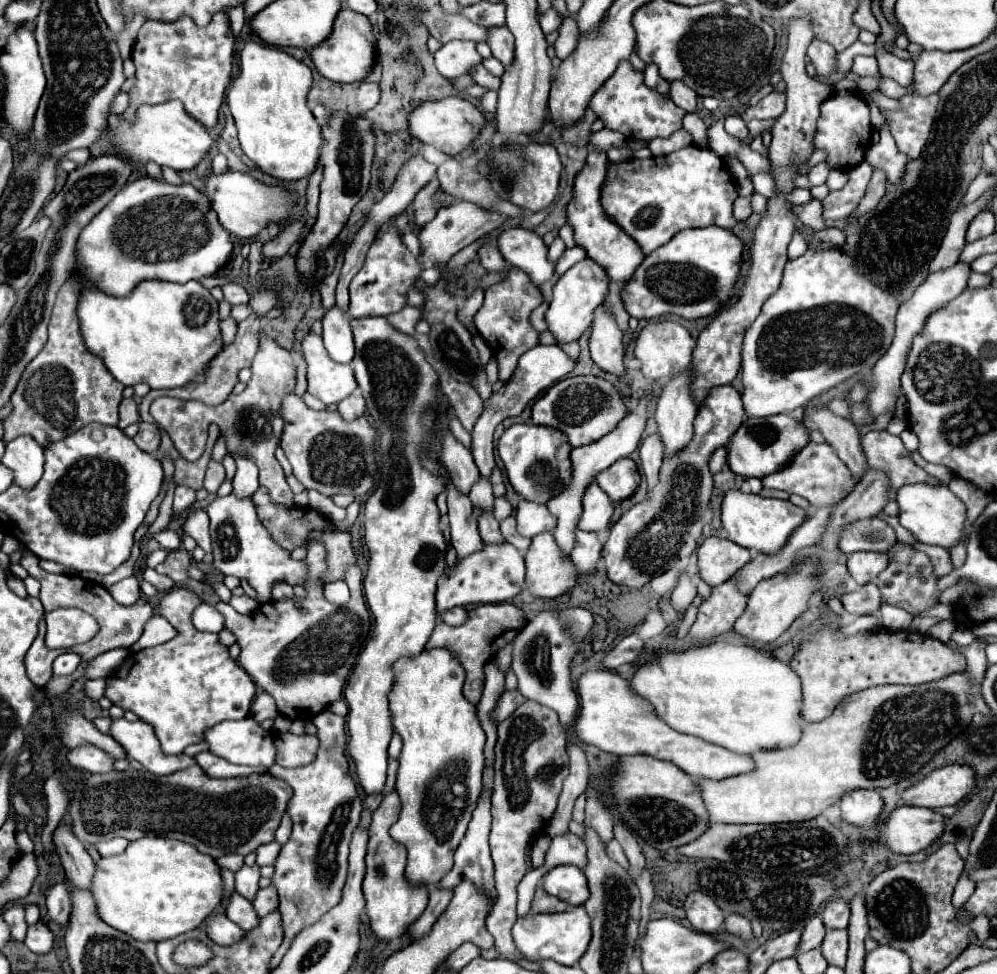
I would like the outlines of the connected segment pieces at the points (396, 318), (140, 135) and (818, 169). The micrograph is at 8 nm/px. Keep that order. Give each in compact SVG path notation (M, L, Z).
M406 306L406 308L402 308L400 312L388 316L388 320L390 320L392 326L398 328L400 332L414 334L414 332L416 332L414 328L416 328L416 324L422 320L422 314L424 314L422 306Z
M170 100L156 106L142 104L136 110L136 118L132 122L126 120L122 114L110 114L108 122L110 126L106 136L110 142L110 152L114 156L120 156L134 168L146 166L148 162L156 162L158 166L170 166L178 172L192 170L214 142L204 130L204 126L184 112L180 100Z
M820 162L820 164L816 164L816 166L808 172L808 180L810 180L812 186L820 186L820 184L826 184L828 174L830 174L830 166L828 166L826 162Z

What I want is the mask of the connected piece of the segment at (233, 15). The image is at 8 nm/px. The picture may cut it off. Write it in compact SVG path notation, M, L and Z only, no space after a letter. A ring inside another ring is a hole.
M240 4L240 6L232 8L232 10L228 12L228 16L230 16L232 34L234 34L234 36L240 36L240 32L242 32L242 26L244 26L244 20L246 20L246 14L244 14L244 4Z

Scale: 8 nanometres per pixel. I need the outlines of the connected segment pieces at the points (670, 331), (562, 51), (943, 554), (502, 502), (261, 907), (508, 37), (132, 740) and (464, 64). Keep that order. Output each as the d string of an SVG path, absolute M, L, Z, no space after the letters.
M662 320L662 322L652 322L640 330L640 334L634 342L634 356L640 360L640 370L646 378L668 380L668 378L672 378L674 368L676 368L676 372L680 372L688 366L688 362L692 360L694 346L696 346L696 340L690 336L690 332L682 324Z
M566 16L564 22L562 22L562 26L560 26L560 36L558 36L556 44L554 44L556 56L558 56L560 60L566 60L566 58L576 50L578 38L580 38L580 30L578 30L574 18Z
M914 544L916 550L922 550L930 556L932 560L932 566L934 566L934 574L940 578L940 576L946 576L950 570L952 570L952 564L950 564L950 554L948 550L940 548L940 546L924 546L924 544Z
M496 498L496 502L494 502L494 518L498 522L502 522L510 514L512 514L512 506L508 504L508 500L506 498Z
M270 884L268 888L258 890L256 898L252 900L252 906L254 906L254 910L258 912L260 918L262 918L262 916L268 916L268 914L274 912L274 910L278 910L278 906L280 906L280 898L278 898L276 888Z
M494 26L488 30L488 46L492 50L492 56L498 58L504 64L504 68L508 68L514 62L514 36L508 32L506 26Z
M126 718L112 720L110 734L126 750L128 758L138 760L148 772L156 776L172 774L196 764L196 760L186 754L180 756L164 754L154 730L150 728L150 724L144 724L142 720L136 722L128 722Z
M454 40L444 44L436 54L434 62L438 72L446 80L456 80L464 74L470 74L470 70L478 64L482 64L482 56L476 52L476 44L470 40Z

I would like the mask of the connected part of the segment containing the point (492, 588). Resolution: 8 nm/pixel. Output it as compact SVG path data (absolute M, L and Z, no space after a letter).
M492 544L486 546L484 552L476 552L468 556L468 560L458 560L456 570L448 576L446 584L436 592L436 614L442 618L442 612L454 606L470 606L470 604L488 604L488 602L506 602L520 594L526 580L524 560L520 560L520 552L512 544Z

